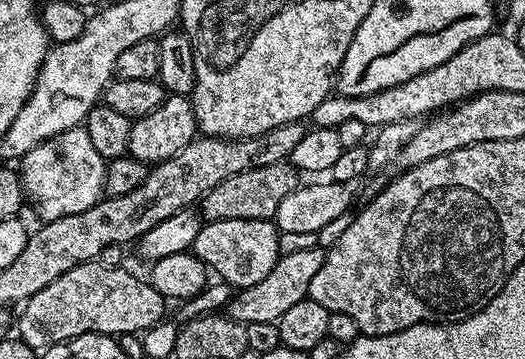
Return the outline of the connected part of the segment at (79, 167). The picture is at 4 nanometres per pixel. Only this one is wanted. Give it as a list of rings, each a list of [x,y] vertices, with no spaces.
[[[83,125],[74,129],[66,129],[54,137],[50,137],[42,145],[30,149],[24,158],[19,160],[18,174],[24,185],[24,197],[27,206],[36,210],[37,220],[49,223],[58,217],[70,217],[70,213],[82,213],[99,203],[104,195],[104,172],[106,160],[94,149],[90,141],[90,133]]]

